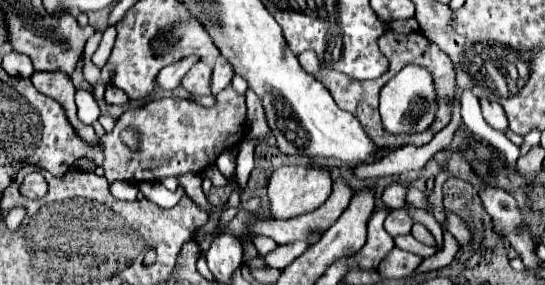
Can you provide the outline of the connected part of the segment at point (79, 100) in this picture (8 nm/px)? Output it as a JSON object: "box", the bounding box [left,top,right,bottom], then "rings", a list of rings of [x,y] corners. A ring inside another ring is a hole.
{"box":[75,89,100,125],"rings":[[[84,89],[77,90],[75,93],[75,104],[77,116],[84,124],[92,125],[100,116],[100,109],[93,94]]]}

